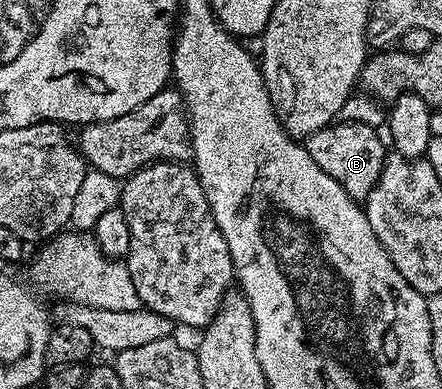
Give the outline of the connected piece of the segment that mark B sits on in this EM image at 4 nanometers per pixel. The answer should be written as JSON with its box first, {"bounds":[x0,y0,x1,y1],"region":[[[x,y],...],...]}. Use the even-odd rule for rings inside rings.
{"bounds":[305,121,387,201],"region":[[[336,121],[310,135],[305,140],[309,156],[321,170],[332,176],[355,201],[364,201],[380,178],[381,168],[387,155],[387,144],[378,135],[378,129],[365,124]]]}

